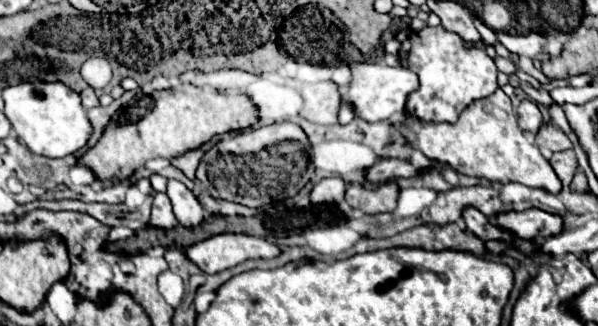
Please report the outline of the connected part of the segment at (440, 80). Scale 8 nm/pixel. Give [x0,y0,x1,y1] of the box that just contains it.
[400,25,496,123]

